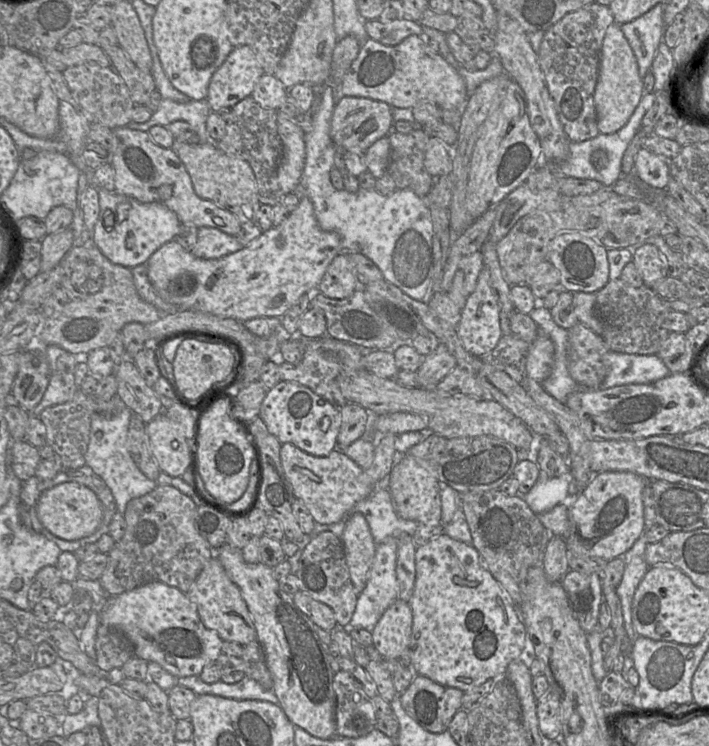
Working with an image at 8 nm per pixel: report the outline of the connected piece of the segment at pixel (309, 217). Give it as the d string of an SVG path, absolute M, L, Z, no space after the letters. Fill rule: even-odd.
M302 195L298 207L279 226L264 231L239 251L218 259L201 259L171 240L157 249L147 260L148 276L156 293L178 310L194 310L238 321L257 317L279 317L299 298L322 280L332 260L342 249L340 236L323 230L317 221L309 197Z

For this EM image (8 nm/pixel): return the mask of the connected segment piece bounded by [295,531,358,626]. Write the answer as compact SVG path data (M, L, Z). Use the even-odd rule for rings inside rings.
M331 531L320 532L313 537L302 552L295 575L298 578L299 591L331 607L337 624L341 626L349 624L358 595L350 578L345 549L340 537Z

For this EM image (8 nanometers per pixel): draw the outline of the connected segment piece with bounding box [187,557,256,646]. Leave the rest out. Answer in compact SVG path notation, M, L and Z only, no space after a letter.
M212 557L206 563L187 595L196 605L204 626L216 631L223 641L232 641L245 646L256 640L255 625L241 591L229 578L217 557Z

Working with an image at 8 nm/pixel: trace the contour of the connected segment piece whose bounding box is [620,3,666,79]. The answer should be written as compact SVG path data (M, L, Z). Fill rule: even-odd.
M658 3L642 16L620 25L629 42L639 68L641 79L649 72L665 28L663 3Z

